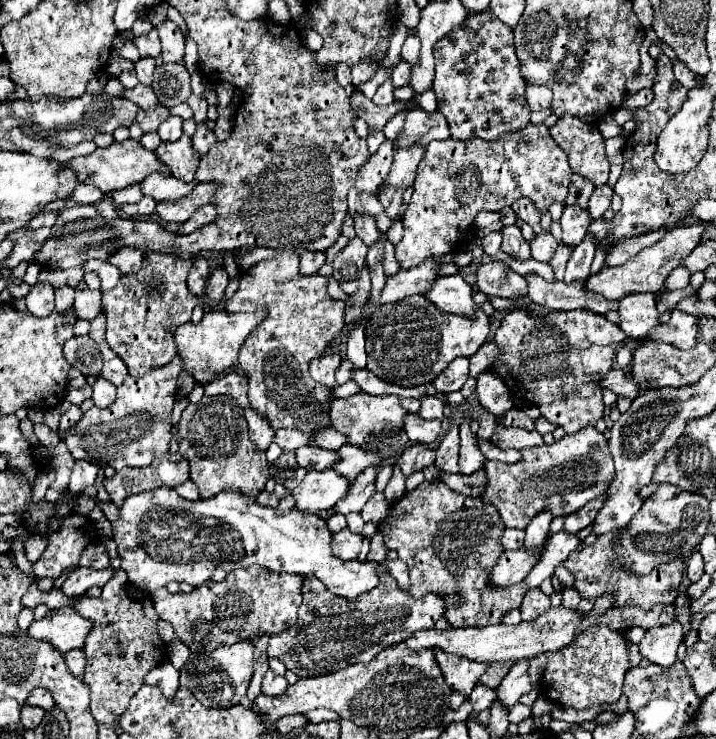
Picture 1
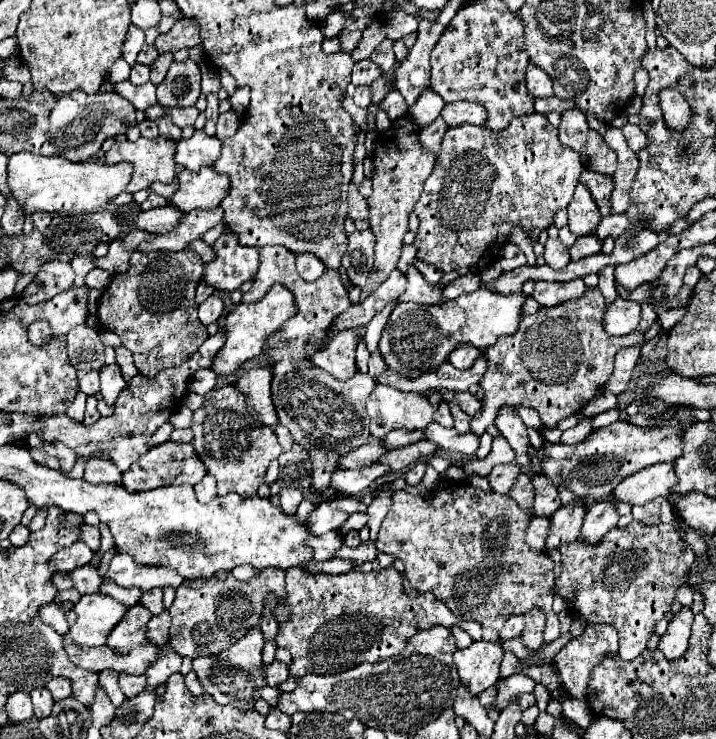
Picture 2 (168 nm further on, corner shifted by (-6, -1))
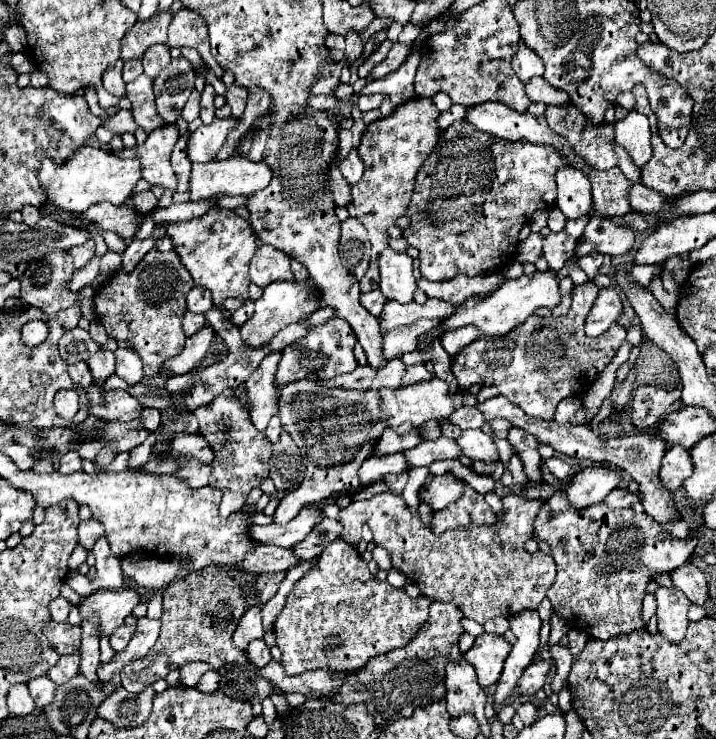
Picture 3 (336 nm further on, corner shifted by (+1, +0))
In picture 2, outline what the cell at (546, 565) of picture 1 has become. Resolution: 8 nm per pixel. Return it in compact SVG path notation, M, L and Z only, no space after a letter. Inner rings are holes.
M609 500L593 502L587 508L579 538L591 544L599 544L599 540L617 524L617 520L619 520L617 508Z

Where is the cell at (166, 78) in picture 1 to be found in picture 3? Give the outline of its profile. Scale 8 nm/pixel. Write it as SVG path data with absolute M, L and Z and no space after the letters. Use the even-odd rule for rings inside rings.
M178 57L172 59L170 65L154 79L156 111L164 123L176 123L180 117L182 107L194 89L194 77L196 73L192 63L184 57Z

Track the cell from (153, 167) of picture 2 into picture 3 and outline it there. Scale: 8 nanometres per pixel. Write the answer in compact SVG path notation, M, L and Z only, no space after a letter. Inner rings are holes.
M162 125L152 131L144 145L136 145L134 149L122 149L116 153L118 157L134 157L138 153L142 161L142 177L152 185L160 185L164 189L176 189L178 179L170 165L172 149L178 141L176 125Z

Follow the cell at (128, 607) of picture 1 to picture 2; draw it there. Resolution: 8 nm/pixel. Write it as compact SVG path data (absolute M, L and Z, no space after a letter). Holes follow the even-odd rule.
M135 604L127 610L119 626L111 630L111 636L107 636L107 646L115 650L115 654L129 654L135 646L147 644L147 622L153 618L153 614L141 606Z

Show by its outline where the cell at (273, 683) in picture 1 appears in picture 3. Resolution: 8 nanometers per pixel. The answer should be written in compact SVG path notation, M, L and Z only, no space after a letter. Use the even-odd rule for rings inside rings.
M254 639L248 643L248 657L254 665L258 667L264 667L272 661L272 655L270 655L270 647L264 643L264 639Z

